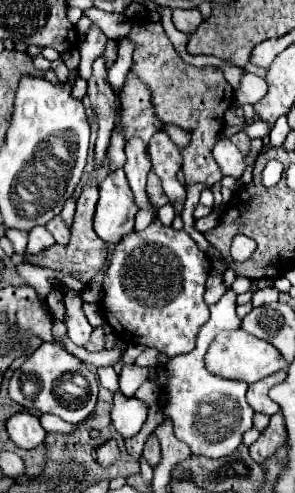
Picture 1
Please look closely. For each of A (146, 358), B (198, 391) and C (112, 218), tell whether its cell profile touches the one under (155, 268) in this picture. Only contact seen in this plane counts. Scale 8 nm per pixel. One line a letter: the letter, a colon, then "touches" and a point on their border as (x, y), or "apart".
A: touches (155, 348)
B: touches (196, 337)
C: touches (124, 235)

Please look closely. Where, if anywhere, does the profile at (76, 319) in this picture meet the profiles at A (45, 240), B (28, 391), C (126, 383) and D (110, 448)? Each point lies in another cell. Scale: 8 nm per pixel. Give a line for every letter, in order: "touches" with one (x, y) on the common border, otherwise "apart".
A: apart
B: touches (66, 327)
C: apart
D: apart

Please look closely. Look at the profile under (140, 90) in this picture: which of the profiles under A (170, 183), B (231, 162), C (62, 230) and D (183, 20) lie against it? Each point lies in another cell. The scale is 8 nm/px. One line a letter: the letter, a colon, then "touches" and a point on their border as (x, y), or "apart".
A: touches (152, 135)
B: apart
C: apart
D: apart

